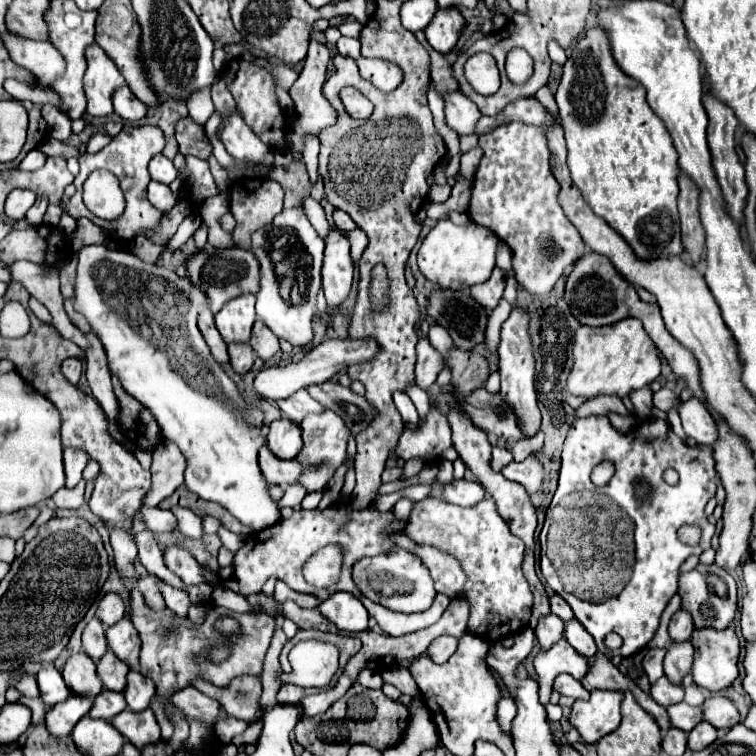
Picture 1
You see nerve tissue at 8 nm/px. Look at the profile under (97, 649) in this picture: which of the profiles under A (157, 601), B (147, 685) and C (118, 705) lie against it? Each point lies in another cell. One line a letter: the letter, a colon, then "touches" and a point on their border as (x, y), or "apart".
A: apart
B: apart
C: apart

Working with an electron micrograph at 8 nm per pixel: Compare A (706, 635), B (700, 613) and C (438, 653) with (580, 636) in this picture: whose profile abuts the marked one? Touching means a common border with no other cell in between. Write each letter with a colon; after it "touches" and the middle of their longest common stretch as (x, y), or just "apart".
A: apart
B: apart
C: apart

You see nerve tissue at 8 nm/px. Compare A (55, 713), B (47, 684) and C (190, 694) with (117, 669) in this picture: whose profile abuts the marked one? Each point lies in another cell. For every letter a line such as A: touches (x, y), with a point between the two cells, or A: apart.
A: apart
B: apart
C: apart

